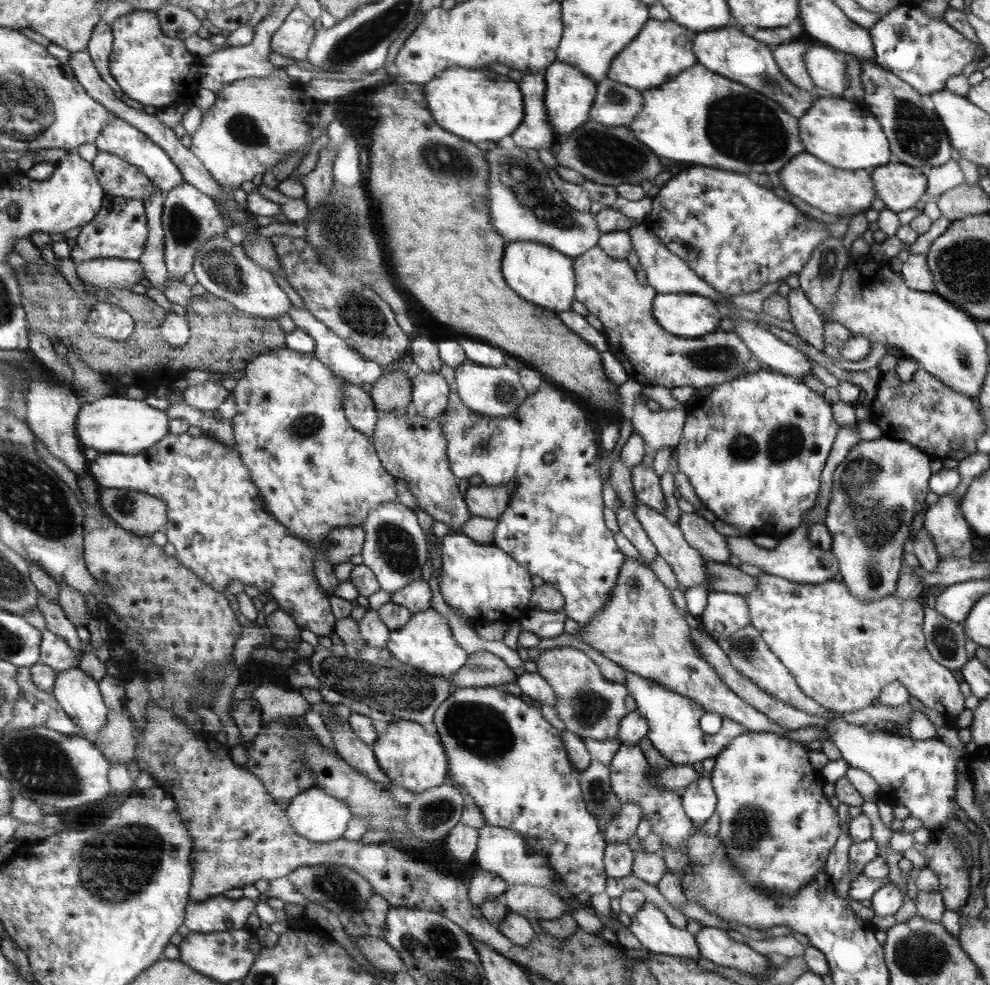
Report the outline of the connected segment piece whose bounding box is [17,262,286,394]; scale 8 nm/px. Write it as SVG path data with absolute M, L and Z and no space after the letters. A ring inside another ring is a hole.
M30 263L27 269L18 269L17 274L23 291L23 303L27 307L29 314L28 330L30 334L40 332L49 336L52 340L56 337L66 346L76 348L80 359L86 363L92 370L108 376L116 376L120 378L123 386L137 386L147 393L154 393L158 386L169 387L182 378L186 370L205 370L209 371L214 377L220 372L235 373L237 370L244 369L249 362L252 362L257 356L270 353L285 346L286 333L282 330L277 319L256 319L246 314L244 311L238 310L232 306L227 300L214 296L211 292L203 295L195 295L190 299L190 304L185 306L188 326L191 336L183 347L172 346L160 334L160 327L166 318L167 311L155 303L147 294L137 294L130 289L109 288L103 289L96 285L86 286L86 290L78 292L62 274L50 263ZM99 302L116 303L123 307L135 321L135 332L127 341L113 341L112 339L102 338L92 331L92 327L88 327L88 315L91 313L94 305Z

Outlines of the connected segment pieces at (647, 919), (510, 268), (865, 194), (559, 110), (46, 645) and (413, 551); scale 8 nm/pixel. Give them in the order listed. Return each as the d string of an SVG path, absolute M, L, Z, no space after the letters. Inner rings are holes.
M646 901L642 908L631 916L631 930L640 940L642 946L653 954L663 954L673 957L684 957L692 960L700 960L700 951L696 944L694 935L688 933L686 929L674 927L662 910L658 909L653 903Z
M516 241L506 243L503 260L504 278L512 282L511 289L516 290L520 298L557 314L572 310L576 288L573 258L544 243Z
M807 150L790 160L788 166L784 166L784 170L780 170L778 174L780 186L784 186L786 190L784 194L789 197L798 196L806 204L822 212L837 214L841 217L865 213L872 208L870 204L874 198L878 197L878 192L876 192L875 180L870 178L866 170L854 170L854 172L840 170L820 160L822 159L816 158L816 155L810 154Z
M552 62L545 71L545 78L547 80L547 114L552 130L555 131L556 146L558 146L572 132L591 120L591 108L594 105L598 87L582 70L564 62Z
M49 628L43 631L41 663L52 666L58 672L64 672L82 664L84 653L75 652L61 636L54 634Z
M399 500L383 503L372 508L363 528L366 535L363 564L372 570L381 590L390 594L398 593L410 586L411 582L423 579L422 569L428 560L428 548L415 511Z

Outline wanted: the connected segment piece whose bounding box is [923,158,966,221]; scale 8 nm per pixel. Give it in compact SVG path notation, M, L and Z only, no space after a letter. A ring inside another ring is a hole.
M950 159L942 166L934 166L928 171L928 190L927 199L923 208L923 213L929 216L933 221L941 217L940 209L937 207L937 202L940 196L952 190L956 186L963 184L966 181L964 171L958 165L956 159Z

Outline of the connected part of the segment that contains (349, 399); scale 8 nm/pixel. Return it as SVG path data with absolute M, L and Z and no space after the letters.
M342 384L344 413L356 430L368 435L373 435L379 414L371 399L371 394L366 393L361 386Z

